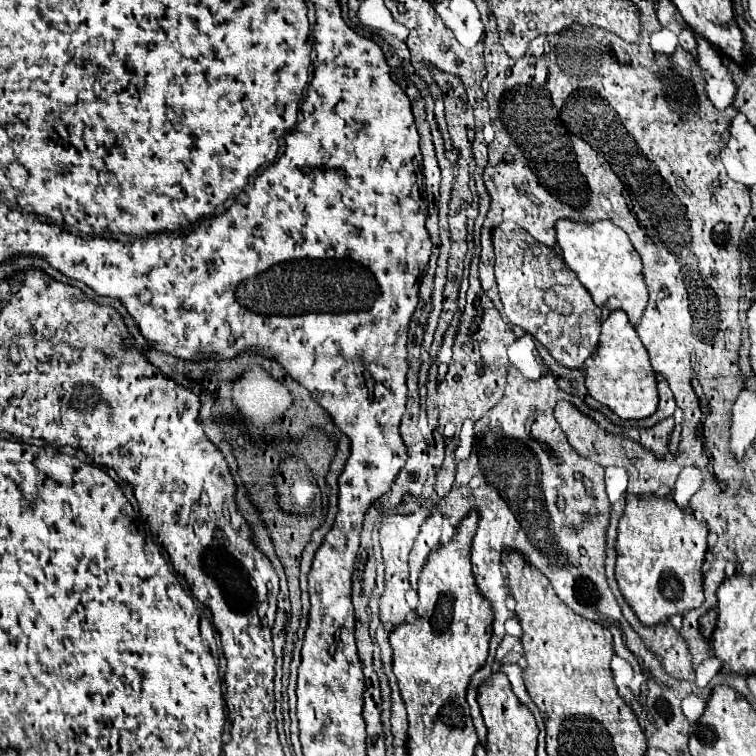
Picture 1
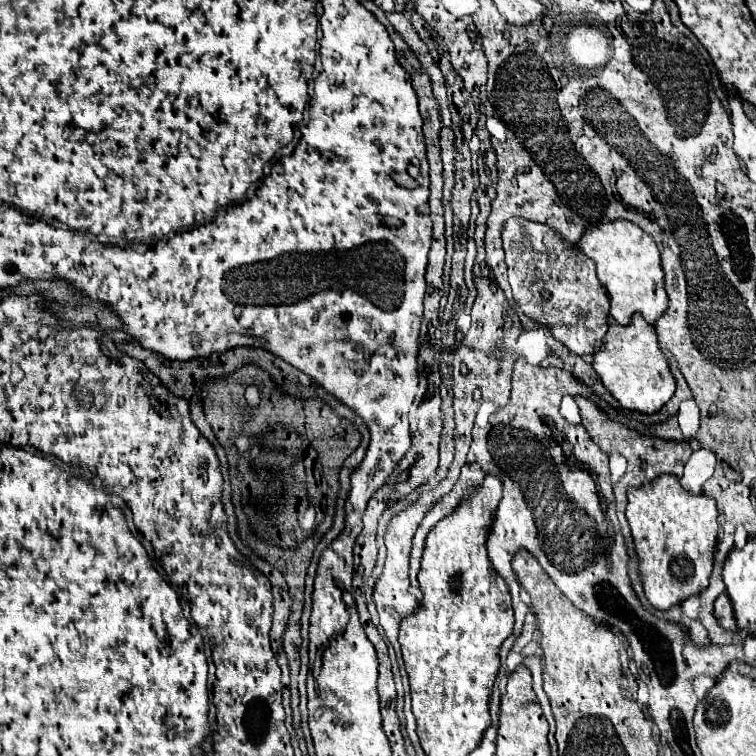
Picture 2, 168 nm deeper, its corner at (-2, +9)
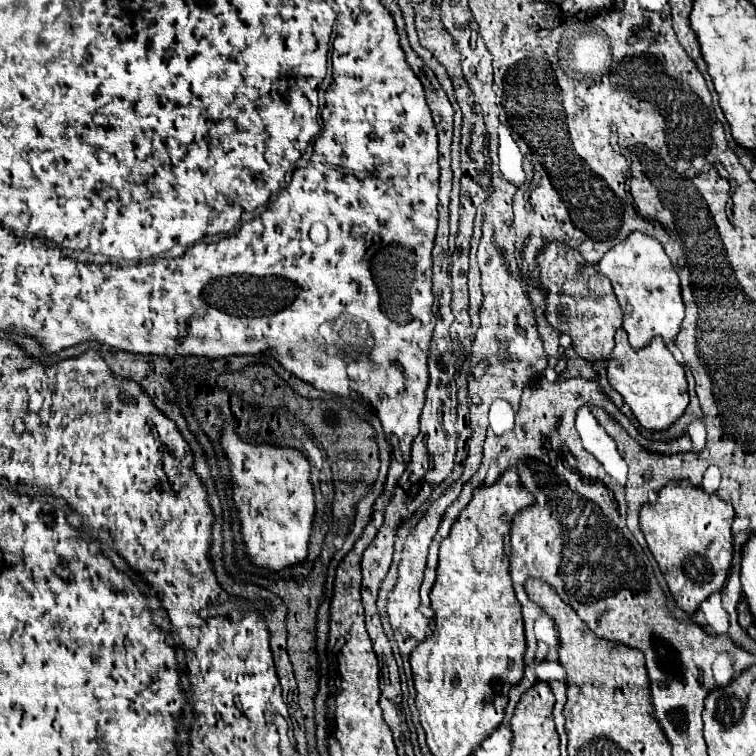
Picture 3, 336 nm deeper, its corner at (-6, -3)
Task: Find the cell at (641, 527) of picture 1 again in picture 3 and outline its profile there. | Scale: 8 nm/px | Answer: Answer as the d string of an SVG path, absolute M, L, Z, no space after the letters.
M685 480L669 482L661 488L657 504L645 504L639 514L639 526L653 558L665 576L671 598L685 614L695 614L699 604L719 592L725 584L733 558L731 522L733 506L719 496L705 496L699 486Z

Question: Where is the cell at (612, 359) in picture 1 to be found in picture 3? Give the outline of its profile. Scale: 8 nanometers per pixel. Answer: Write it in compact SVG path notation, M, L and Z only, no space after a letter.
M619 328L615 334L615 350L607 362L607 380L647 430L667 430L689 404L685 370L661 338L653 338L647 346L635 350L627 342L627 332Z

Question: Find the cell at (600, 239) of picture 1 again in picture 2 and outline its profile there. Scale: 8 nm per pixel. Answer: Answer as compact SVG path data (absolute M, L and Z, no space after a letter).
M629 220L605 222L587 228L577 244L597 266L597 276L611 298L611 316L627 326L635 312L639 312L649 324L655 324L669 308L665 292L665 272L661 268L661 256L655 240Z

